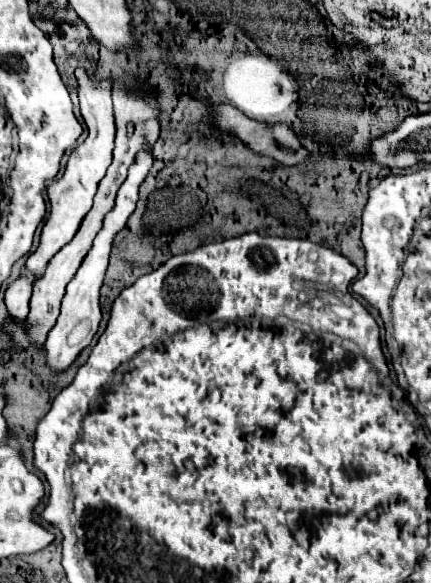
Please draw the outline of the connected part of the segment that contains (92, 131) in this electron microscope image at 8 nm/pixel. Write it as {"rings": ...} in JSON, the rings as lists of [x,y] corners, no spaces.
{"rings":[[[77,69],[75,77],[79,81],[81,115],[87,123],[89,135],[81,145],[77,145],[71,151],[65,173],[47,187],[47,195],[49,195],[49,201],[51,201],[51,215],[43,225],[41,243],[39,243],[37,251],[31,253],[27,257],[27,263],[25,263],[25,269],[29,273],[33,273],[35,281],[41,279],[41,275],[45,273],[49,261],[55,257],[55,253],[59,253],[75,237],[75,233],[79,231],[79,225],[81,225],[83,217],[91,209],[97,185],[103,179],[107,167],[111,165],[111,151],[113,151],[113,139],[115,139],[115,121],[113,121],[113,105],[111,105],[111,91],[109,91],[111,83],[109,81],[97,81],[95,77],[87,75],[85,69]]]}

